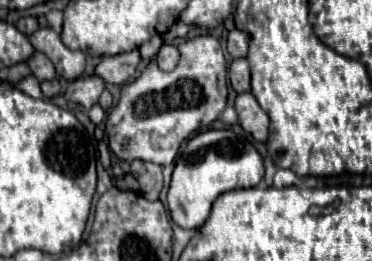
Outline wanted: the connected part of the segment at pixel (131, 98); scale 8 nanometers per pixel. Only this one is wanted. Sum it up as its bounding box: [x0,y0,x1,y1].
[108,36,228,166]

